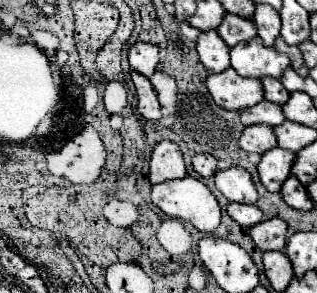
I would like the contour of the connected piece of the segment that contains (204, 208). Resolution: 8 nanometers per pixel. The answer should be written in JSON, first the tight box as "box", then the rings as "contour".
{"box":[150,175,220,233],"contour":[[[186,175],[152,185],[150,197],[162,213],[188,221],[202,233],[212,233],[220,225],[220,205],[210,189],[196,177]]]}

